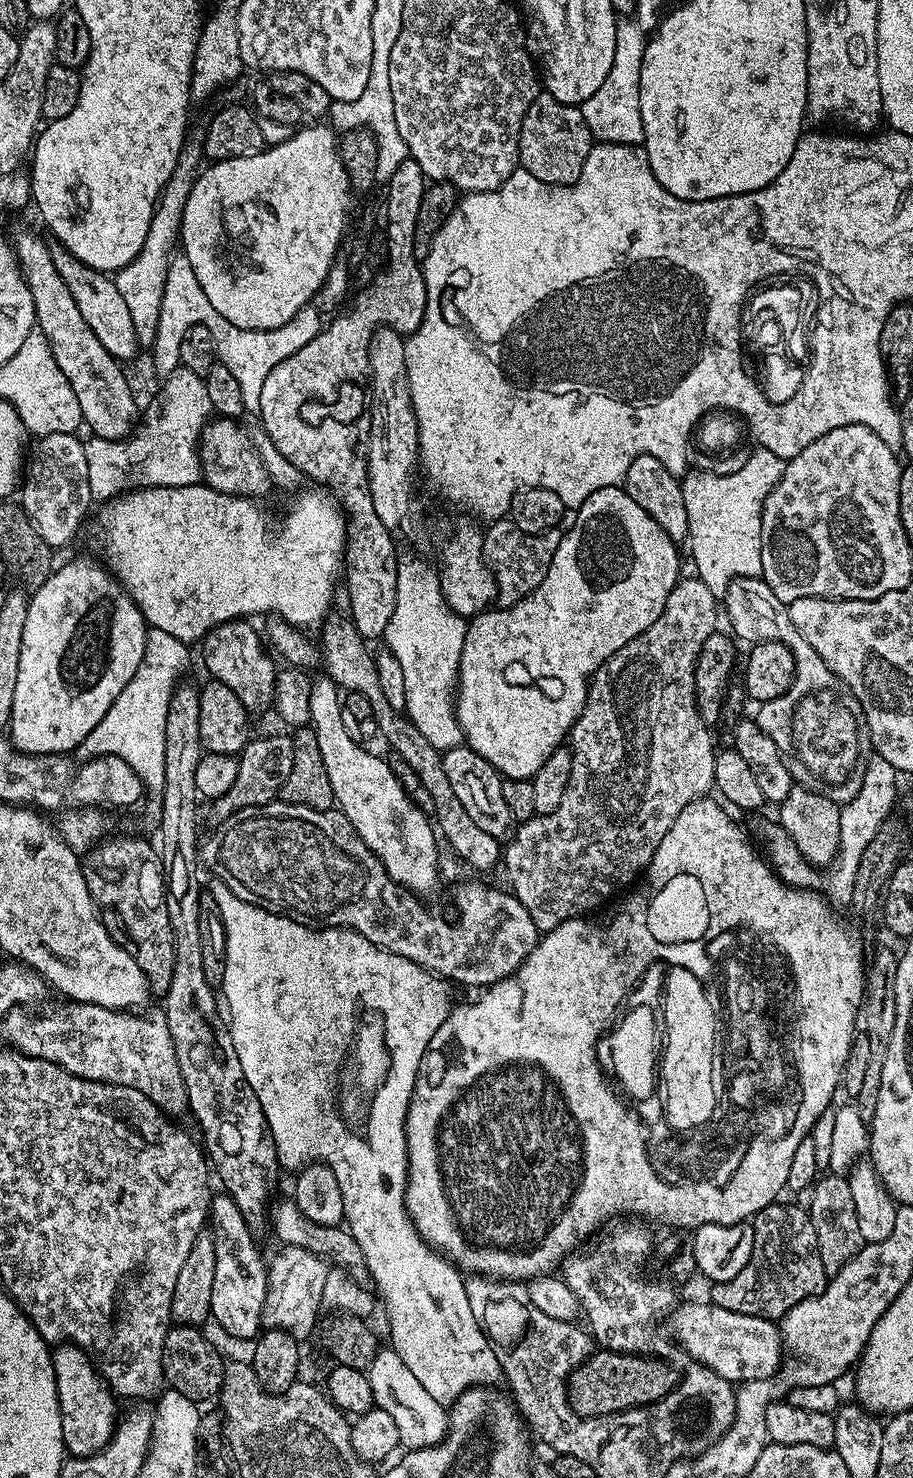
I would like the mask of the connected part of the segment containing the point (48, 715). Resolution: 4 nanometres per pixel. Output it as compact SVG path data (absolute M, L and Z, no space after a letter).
M72 560L61 568L59 565L28 601L18 682L14 685L14 706L7 731L13 746L31 756L75 753L86 734L106 718L106 710L126 690L126 682L134 678L134 670L138 670L146 650L148 630L149 625L130 594L103 563Z

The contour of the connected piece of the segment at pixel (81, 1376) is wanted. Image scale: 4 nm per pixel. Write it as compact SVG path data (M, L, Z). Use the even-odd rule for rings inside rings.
M64 1342L52 1352L52 1365L56 1375L58 1402L62 1414L64 1447L72 1456L93 1456L101 1452L111 1440L118 1423L117 1397L98 1375L98 1369L89 1353Z

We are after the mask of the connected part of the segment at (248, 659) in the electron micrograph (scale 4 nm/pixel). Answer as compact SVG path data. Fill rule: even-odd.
M241 618L211 628L202 641L202 647L204 647L204 668L209 672L207 675L211 679L230 686L230 690L238 694L238 698L247 708L256 710L256 708L266 707L267 704L269 707L273 703L278 664L266 651L266 644L261 633L259 636L248 624L251 623Z

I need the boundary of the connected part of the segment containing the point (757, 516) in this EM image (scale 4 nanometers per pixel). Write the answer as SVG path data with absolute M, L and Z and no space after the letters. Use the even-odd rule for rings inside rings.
M757 447L746 466L734 474L720 477L692 470L683 477L682 498L686 498L688 519L686 547L692 551L692 560L696 563L695 575L717 598L724 597L735 580L761 575L762 510L770 490L782 478L785 463L778 454Z

